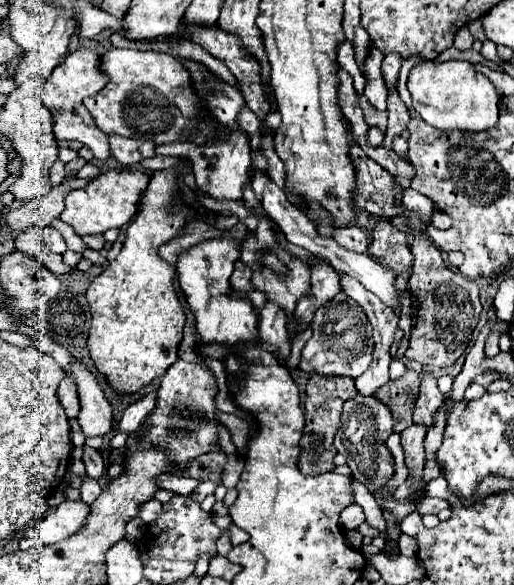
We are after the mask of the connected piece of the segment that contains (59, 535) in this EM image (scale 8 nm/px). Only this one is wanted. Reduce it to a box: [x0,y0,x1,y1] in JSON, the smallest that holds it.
[35,501,89,547]

